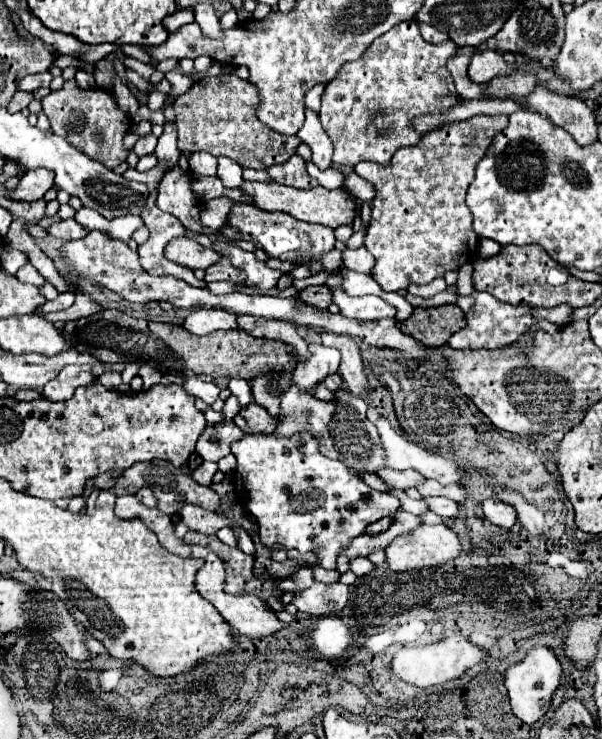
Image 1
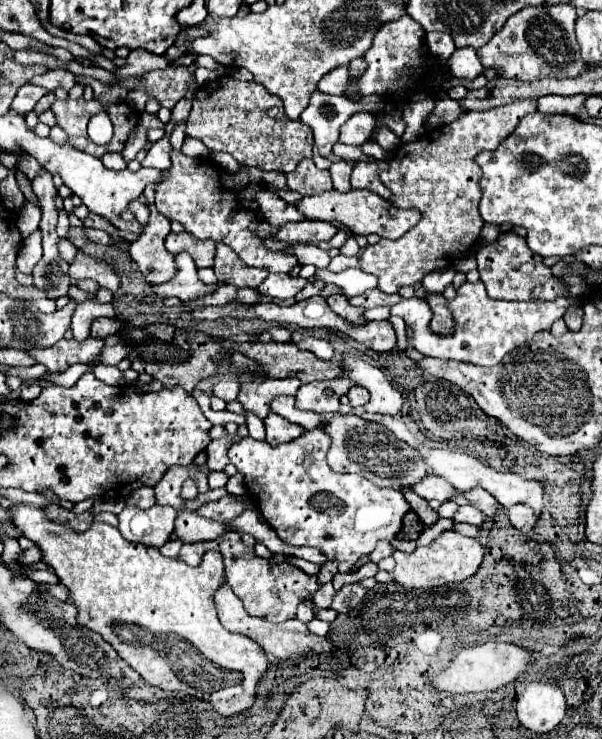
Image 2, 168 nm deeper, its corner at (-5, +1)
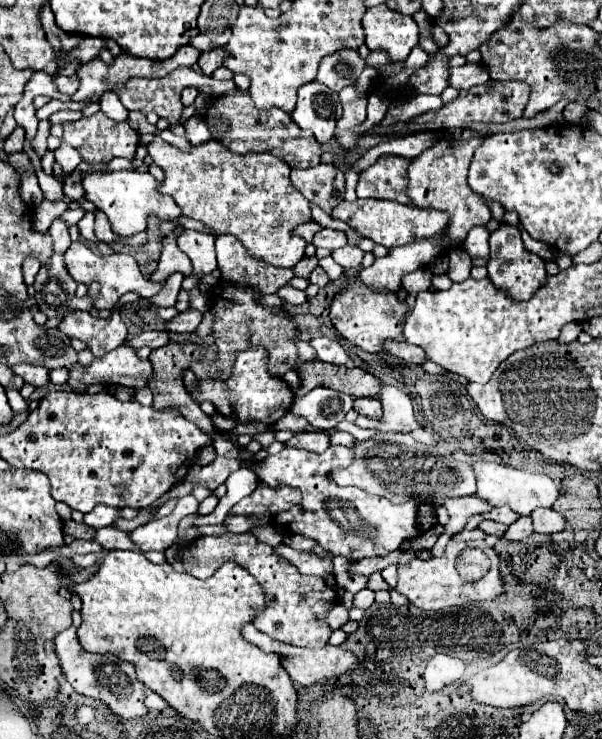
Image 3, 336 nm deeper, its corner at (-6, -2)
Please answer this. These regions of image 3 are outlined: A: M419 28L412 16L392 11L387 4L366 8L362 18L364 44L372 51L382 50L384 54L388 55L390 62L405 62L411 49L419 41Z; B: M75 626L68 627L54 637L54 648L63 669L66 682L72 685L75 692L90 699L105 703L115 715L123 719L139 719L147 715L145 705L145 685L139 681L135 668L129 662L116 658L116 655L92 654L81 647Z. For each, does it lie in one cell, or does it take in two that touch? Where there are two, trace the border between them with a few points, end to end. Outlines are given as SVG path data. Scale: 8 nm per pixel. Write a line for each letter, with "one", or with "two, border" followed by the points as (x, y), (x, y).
A: one
B: one

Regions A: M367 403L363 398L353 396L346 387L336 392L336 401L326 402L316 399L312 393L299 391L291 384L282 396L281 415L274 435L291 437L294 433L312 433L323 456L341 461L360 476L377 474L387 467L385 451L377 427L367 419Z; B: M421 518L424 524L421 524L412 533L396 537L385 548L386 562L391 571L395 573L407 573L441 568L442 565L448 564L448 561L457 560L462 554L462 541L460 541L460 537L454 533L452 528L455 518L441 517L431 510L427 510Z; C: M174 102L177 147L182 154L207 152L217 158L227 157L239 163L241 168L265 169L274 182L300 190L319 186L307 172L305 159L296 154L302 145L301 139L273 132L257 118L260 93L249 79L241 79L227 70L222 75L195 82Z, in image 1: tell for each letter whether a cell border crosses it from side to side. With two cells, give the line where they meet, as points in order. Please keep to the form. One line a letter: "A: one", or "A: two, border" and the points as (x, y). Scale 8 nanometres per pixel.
A: one
B: two, border (424, 524), (443, 523), (451, 527)
C: two, border (295, 154), (284, 162), (269, 166), (266, 170)

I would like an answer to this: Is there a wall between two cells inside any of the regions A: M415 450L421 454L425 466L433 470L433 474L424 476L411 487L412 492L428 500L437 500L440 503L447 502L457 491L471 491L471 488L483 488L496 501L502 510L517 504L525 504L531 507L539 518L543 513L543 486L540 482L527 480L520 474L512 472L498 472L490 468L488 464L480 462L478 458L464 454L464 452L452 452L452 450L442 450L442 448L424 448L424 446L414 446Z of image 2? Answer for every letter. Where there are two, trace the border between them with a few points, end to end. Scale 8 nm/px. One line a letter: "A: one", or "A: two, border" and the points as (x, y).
A: two, border (433, 474), (441, 475), (456, 491)

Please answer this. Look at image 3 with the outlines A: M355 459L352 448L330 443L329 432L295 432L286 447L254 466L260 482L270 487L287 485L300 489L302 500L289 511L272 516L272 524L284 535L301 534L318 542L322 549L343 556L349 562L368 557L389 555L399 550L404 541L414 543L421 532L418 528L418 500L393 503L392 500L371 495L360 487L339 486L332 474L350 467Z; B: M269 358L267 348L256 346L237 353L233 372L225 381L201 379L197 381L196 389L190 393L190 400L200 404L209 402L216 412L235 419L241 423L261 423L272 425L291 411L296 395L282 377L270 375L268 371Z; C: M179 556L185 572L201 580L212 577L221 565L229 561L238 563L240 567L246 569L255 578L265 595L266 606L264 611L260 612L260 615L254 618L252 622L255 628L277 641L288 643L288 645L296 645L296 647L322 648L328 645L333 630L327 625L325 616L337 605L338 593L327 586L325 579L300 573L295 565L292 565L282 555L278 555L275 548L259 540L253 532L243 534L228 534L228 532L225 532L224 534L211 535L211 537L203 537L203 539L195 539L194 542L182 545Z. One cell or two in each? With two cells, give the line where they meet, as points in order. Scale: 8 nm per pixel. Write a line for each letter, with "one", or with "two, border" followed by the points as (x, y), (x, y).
A: two, border (331, 444), (319, 453), (303, 448), (286, 446)
B: one
C: one

